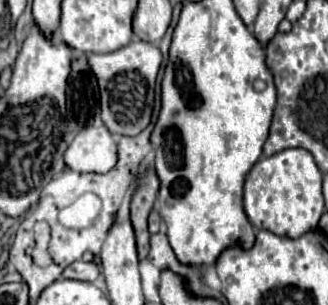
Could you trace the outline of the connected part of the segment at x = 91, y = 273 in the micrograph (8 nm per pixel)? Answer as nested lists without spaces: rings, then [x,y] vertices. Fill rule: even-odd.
[[[77,260],[73,262],[71,266],[67,266],[63,270],[63,278],[69,278],[69,280],[85,280],[85,282],[95,282],[97,278],[101,276],[101,270],[95,262],[83,262],[83,260]]]

